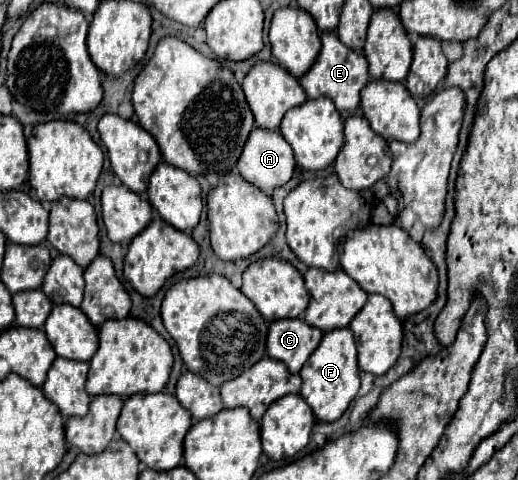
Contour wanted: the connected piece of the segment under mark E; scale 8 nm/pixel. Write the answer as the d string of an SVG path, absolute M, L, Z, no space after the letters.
M323 32L321 34L323 48L311 66L311 70L299 80L303 88L307 90L307 98L321 98L327 96L335 102L337 110L355 110L359 104L359 92L361 88L369 82L369 64L367 58L361 52L349 50L333 32Z

